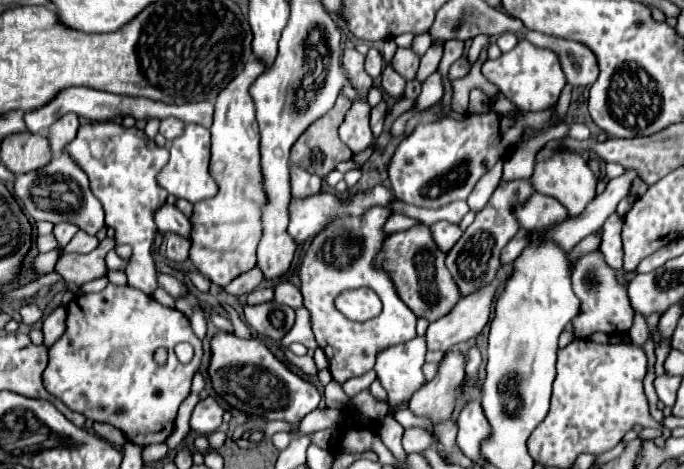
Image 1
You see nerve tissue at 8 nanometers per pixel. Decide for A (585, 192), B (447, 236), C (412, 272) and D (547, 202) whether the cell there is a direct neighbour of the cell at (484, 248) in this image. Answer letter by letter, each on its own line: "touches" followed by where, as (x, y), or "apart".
A: touches (532, 185)
B: touches (454, 243)
C: touches (452, 276)
D: touches (520, 204)

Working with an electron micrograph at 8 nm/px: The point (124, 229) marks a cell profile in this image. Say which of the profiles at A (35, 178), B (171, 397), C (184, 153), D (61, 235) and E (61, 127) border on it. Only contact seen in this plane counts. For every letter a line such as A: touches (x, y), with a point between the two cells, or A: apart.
A: touches (88, 183)
B: touches (140, 290)
C: touches (159, 172)
D: apart
E: touches (73, 138)

